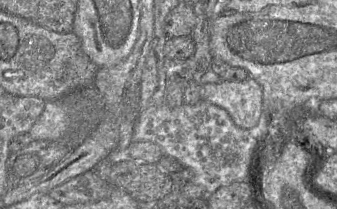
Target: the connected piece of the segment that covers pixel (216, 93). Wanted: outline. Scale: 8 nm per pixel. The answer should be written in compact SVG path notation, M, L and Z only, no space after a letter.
M250 77L238 82L206 83L202 85L201 99L225 109L244 129L255 128L265 112L262 87Z

